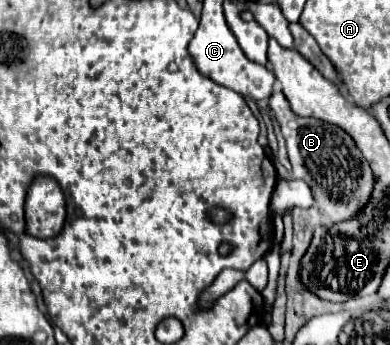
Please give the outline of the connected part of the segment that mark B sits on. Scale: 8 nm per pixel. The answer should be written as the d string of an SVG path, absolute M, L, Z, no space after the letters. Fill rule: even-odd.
M276 89L270 97L270 109L274 111L286 139L288 157L292 163L290 177L308 181L316 197L316 205L322 207L322 211L332 221L352 217L362 207L362 203L368 201L370 189L374 185L372 169L360 155L360 149L354 145L354 141L340 127L334 127L320 119L296 115L280 89Z

